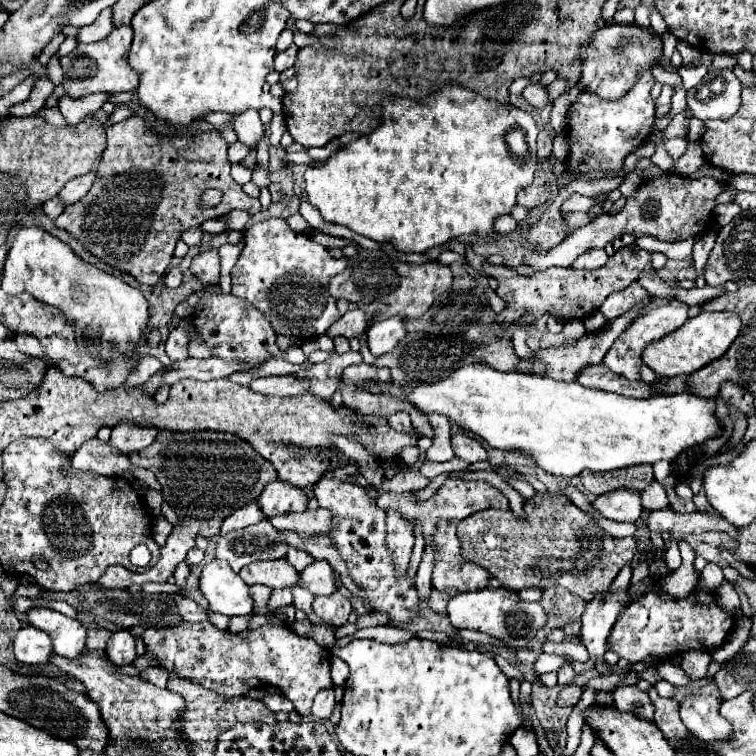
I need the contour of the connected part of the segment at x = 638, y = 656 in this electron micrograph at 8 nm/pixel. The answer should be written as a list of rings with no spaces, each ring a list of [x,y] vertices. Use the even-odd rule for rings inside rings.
[[[656,581],[646,595],[640,595],[620,613],[608,637],[608,651],[614,651],[628,663],[640,663],[648,657],[670,659],[688,649],[716,651],[728,641],[732,629],[734,619],[716,603],[714,593],[694,589],[688,597],[676,599],[666,595]]]

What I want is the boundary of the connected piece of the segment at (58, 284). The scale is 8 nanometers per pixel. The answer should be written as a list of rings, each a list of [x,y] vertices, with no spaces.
[[[20,227],[6,255],[2,289],[10,295],[30,293],[36,301],[60,309],[68,321],[76,323],[78,337],[104,341],[102,357],[108,357],[110,343],[116,343],[124,353],[132,353],[148,323],[148,301],[140,289],[86,263],[66,243],[42,227]]]

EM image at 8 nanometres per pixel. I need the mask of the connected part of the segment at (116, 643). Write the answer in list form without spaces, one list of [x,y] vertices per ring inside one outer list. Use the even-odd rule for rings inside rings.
[[[128,629],[112,633],[112,637],[108,639],[108,645],[106,645],[106,655],[118,667],[132,663],[136,659],[136,645],[134,645],[132,633]]]

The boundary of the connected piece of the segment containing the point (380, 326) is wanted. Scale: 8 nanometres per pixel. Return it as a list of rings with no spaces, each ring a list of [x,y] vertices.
[[[392,317],[392,319],[384,319],[378,323],[372,323],[368,327],[368,347],[372,351],[372,355],[384,355],[390,349],[394,349],[400,339],[404,339],[406,335],[406,319],[404,317]]]

